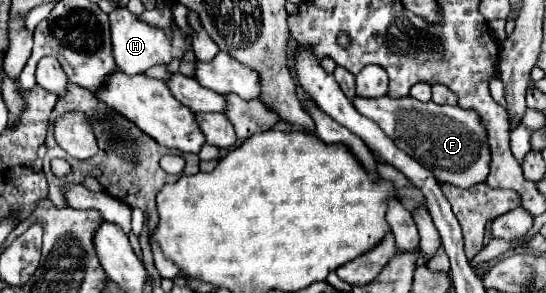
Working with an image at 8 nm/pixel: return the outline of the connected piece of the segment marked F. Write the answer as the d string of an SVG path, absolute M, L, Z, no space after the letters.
M411 96L407 98L353 98L353 106L367 118L375 120L397 148L403 148L409 156L419 160L427 170L433 170L435 178L445 184L455 184L459 188L471 188L485 182L491 162L491 152L487 144L487 132L473 110L459 106L439 106L435 102L419 102Z

